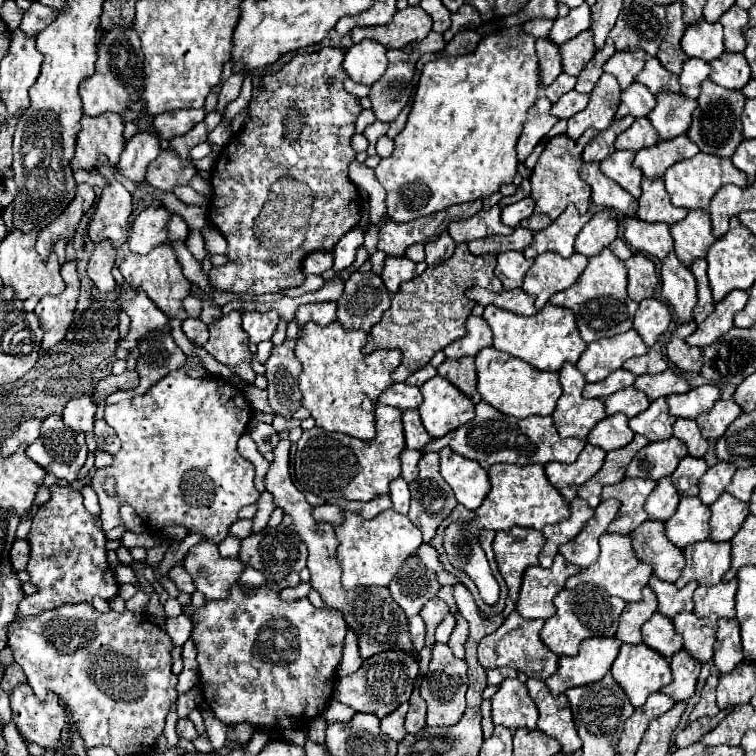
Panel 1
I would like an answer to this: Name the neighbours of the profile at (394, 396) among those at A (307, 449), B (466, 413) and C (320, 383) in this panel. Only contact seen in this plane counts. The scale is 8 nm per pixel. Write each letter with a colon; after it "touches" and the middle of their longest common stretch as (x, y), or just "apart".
A: touches (390, 405)
B: touches (422, 397)
C: touches (383, 391)

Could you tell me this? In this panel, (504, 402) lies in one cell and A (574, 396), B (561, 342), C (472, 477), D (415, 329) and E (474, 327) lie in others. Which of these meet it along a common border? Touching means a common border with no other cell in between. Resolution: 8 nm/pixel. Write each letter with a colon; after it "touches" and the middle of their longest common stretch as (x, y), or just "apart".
A: touches (560, 394)
B: touches (523, 360)
C: apart
D: apart
E: touches (482, 348)

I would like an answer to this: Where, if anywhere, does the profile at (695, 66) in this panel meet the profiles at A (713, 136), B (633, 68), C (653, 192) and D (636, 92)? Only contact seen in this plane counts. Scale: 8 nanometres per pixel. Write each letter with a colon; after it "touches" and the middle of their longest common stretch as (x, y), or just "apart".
A: touches (700, 88)
B: apart
C: apart
D: apart

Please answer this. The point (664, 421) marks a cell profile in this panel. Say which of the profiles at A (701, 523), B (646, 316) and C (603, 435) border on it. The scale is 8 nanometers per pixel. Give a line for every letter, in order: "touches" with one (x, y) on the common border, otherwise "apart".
A: apart
B: apart
C: touches (630, 427)

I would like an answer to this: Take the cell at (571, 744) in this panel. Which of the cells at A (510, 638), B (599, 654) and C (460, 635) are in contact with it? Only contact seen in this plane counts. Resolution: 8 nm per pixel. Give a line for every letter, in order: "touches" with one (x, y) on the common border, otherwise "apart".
A: touches (537, 677)
B: touches (550, 690)
C: apart

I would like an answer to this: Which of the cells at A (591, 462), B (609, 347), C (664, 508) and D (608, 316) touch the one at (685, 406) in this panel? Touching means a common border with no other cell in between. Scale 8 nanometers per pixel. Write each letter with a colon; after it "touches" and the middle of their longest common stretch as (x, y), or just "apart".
A: apart
B: apart
C: apart
D: apart

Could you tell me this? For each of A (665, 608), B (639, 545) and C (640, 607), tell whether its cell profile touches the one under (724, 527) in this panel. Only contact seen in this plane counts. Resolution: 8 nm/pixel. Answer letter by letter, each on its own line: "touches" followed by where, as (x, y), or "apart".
A: apart
B: apart
C: apart

